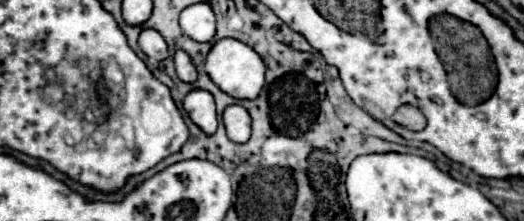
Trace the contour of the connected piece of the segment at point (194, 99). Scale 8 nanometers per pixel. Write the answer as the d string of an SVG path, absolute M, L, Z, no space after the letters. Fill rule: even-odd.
M192 90L184 98L184 110L188 112L190 120L204 132L204 134L214 134L216 132L216 108L214 108L214 98L206 90Z

